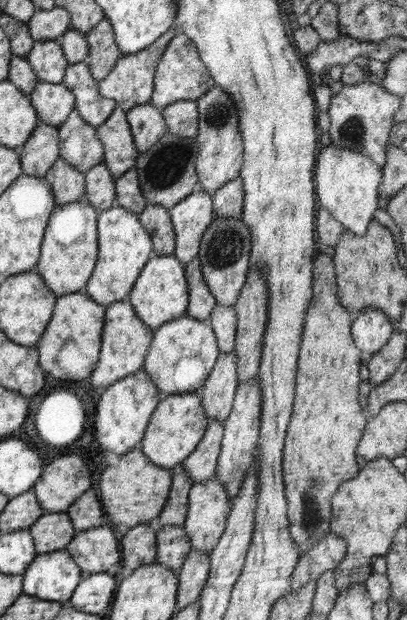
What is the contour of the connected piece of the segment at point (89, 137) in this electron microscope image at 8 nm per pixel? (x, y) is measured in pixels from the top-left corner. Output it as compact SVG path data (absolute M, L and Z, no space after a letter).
M73 109L67 120L58 126L59 156L75 170L86 173L90 168L104 162L104 146L97 136L96 127L87 124L77 109Z

